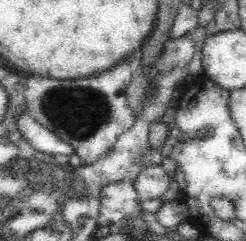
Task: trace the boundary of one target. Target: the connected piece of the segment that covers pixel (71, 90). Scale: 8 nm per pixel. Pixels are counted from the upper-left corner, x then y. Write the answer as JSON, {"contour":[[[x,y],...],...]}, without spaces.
{"contour":[[[118,61],[112,69],[92,77],[54,79],[27,74],[24,82],[26,111],[46,129],[74,146],[83,164],[91,164],[105,156],[113,143],[136,121],[127,105],[126,90],[130,85],[133,63]]]}

